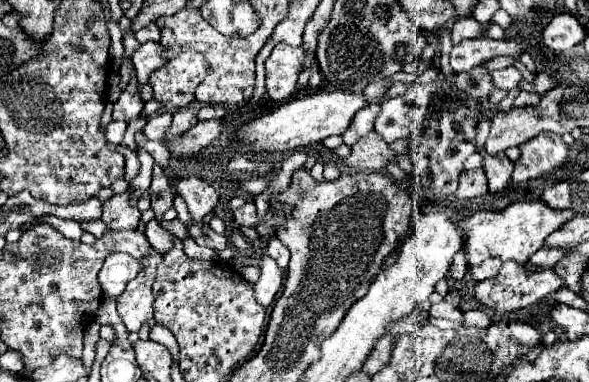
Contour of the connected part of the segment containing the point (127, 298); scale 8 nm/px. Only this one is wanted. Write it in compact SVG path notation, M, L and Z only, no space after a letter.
M151 249L151 253L143 257L141 263L143 269L139 271L139 275L117 297L117 311L129 331L139 331L145 323L149 323L149 319L153 319L151 285L155 279L157 265L161 263L161 255Z

